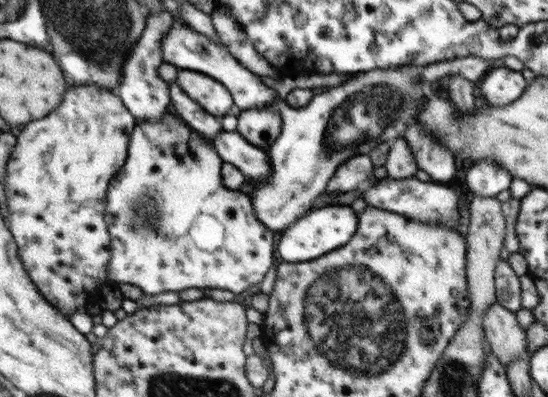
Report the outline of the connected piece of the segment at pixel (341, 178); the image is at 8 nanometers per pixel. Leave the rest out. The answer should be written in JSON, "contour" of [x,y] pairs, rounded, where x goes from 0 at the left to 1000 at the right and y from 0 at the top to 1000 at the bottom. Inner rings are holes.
{"contour":[[[672,388],[644,393],[613,426],[595,474],[609,481],[620,479],[624,486],[639,484],[639,479],[653,474],[657,458],[672,453],[675,438],[681,438],[682,423],[682,411]]]}

